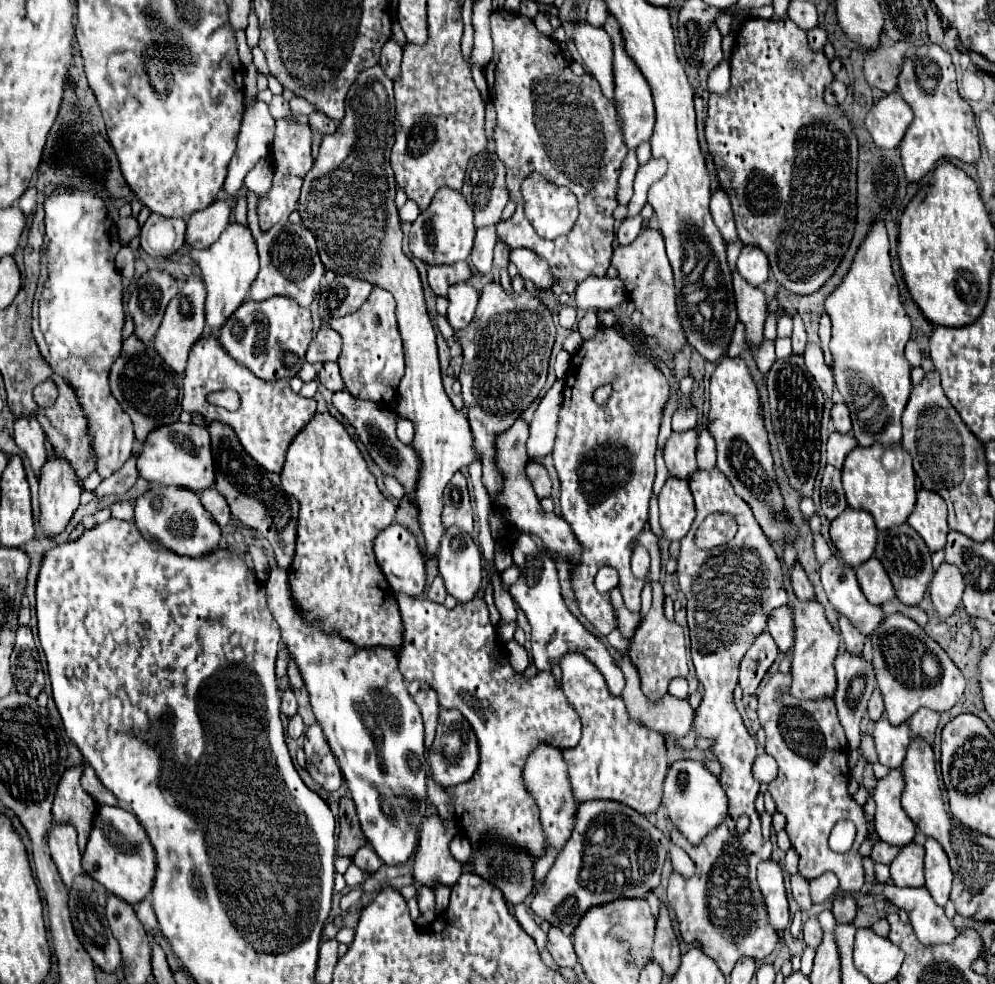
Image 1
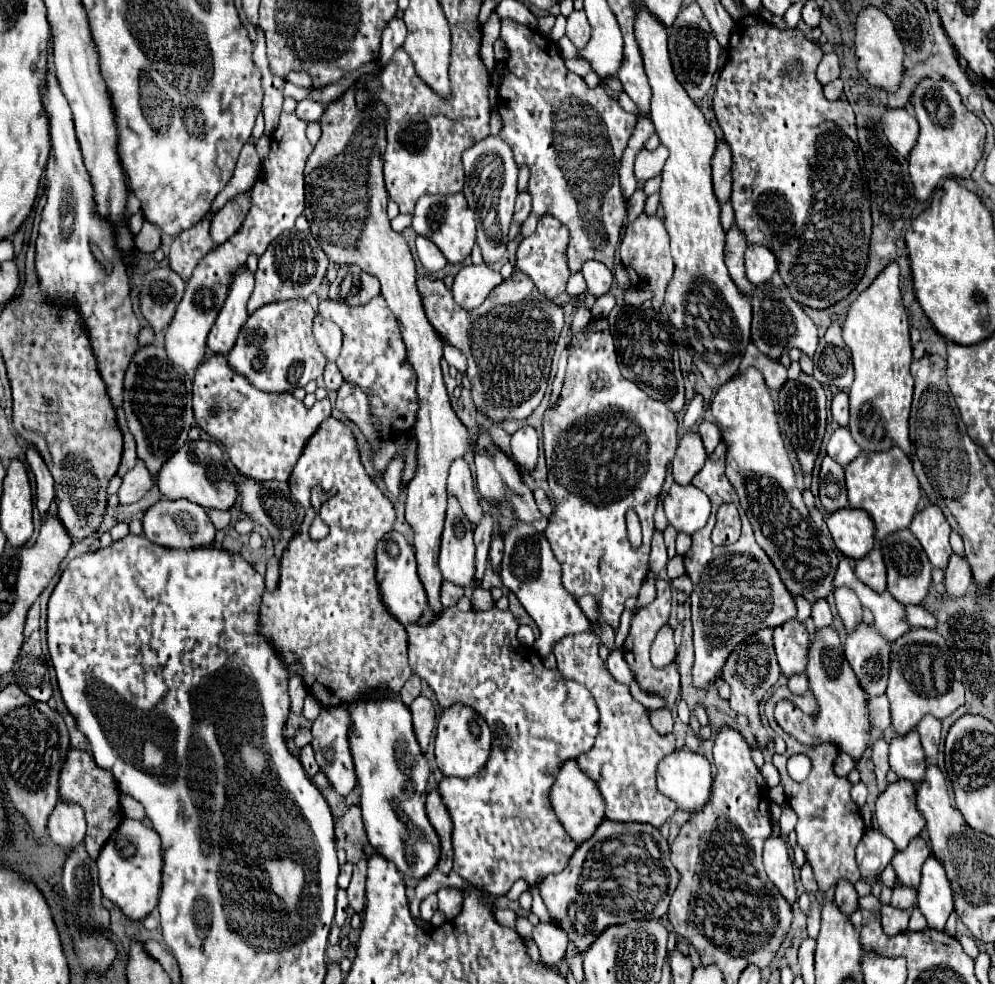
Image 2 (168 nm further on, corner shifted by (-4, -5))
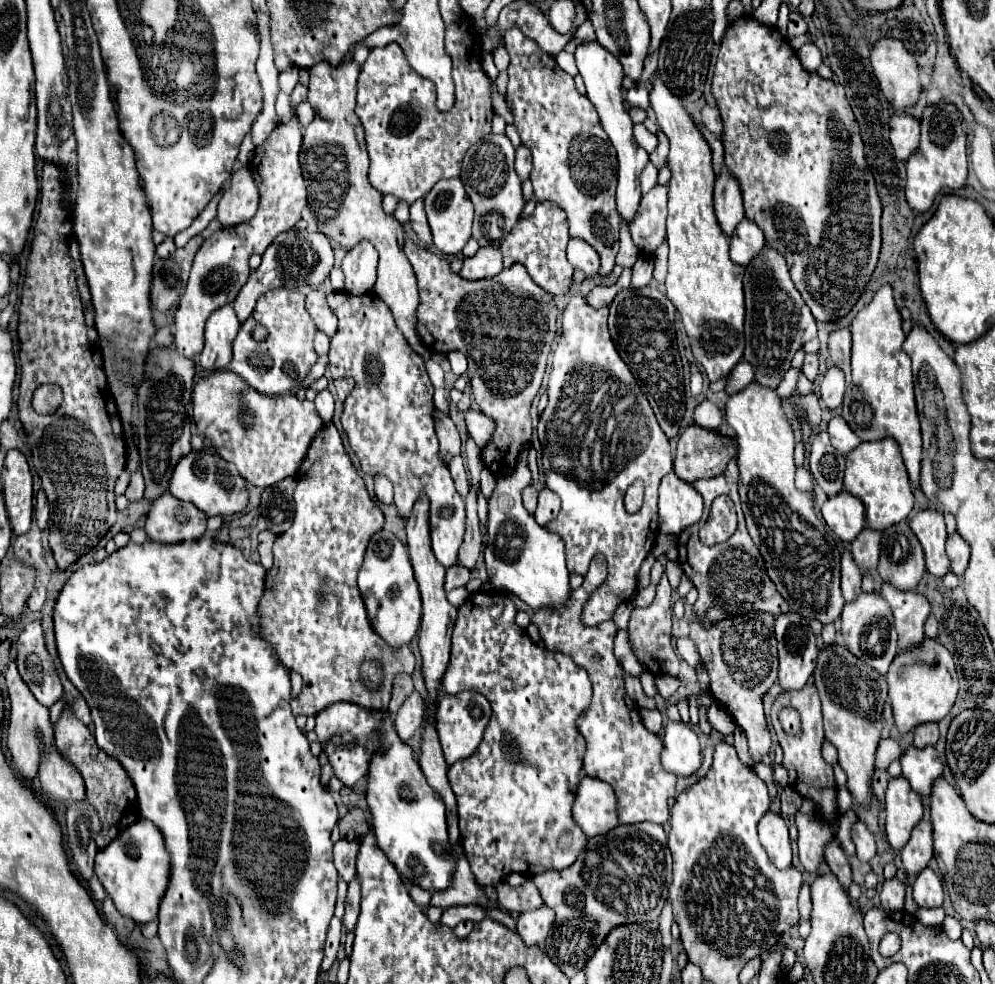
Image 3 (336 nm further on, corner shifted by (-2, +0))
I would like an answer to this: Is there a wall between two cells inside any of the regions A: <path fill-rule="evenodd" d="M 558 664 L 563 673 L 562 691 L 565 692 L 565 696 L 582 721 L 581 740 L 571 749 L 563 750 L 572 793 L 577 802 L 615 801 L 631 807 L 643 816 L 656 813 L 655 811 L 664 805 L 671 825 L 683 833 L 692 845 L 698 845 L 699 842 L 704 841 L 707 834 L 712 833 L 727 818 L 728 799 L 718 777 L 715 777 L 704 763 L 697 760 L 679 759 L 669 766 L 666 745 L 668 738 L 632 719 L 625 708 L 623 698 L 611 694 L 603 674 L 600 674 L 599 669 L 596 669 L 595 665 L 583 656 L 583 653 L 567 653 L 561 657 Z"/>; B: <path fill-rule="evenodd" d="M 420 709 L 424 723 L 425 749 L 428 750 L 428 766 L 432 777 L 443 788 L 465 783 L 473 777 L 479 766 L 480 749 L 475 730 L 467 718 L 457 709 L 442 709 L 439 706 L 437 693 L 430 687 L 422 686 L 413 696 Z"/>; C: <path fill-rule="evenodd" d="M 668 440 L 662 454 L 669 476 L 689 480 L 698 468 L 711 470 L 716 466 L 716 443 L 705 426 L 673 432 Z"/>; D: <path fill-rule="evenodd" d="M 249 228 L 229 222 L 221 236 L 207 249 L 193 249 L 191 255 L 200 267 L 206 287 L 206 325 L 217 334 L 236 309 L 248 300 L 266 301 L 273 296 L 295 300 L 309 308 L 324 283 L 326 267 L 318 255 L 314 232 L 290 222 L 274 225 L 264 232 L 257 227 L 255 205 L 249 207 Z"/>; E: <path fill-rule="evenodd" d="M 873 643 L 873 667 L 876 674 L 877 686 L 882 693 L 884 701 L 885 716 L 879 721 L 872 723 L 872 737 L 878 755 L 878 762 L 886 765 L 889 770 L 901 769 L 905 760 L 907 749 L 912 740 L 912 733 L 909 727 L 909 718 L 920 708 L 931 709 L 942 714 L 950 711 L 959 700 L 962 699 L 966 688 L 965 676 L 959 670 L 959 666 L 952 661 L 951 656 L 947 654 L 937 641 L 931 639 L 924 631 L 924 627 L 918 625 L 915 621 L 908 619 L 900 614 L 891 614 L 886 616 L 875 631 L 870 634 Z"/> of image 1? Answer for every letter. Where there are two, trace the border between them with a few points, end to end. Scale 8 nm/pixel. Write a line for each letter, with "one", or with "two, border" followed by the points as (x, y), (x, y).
A: two, border (670, 766), (666, 770), (662, 782), (662, 804)
B: two, border (440, 708), (436, 735), (429, 750)
C: two, border (698, 429), (695, 451), (695, 460), (698, 467)
D: two, border (249, 228), (251, 236), (255, 241), (259, 262), (256, 276), (249, 289), (250, 299)
E: two, border (885, 715), (895, 725), (907, 722)

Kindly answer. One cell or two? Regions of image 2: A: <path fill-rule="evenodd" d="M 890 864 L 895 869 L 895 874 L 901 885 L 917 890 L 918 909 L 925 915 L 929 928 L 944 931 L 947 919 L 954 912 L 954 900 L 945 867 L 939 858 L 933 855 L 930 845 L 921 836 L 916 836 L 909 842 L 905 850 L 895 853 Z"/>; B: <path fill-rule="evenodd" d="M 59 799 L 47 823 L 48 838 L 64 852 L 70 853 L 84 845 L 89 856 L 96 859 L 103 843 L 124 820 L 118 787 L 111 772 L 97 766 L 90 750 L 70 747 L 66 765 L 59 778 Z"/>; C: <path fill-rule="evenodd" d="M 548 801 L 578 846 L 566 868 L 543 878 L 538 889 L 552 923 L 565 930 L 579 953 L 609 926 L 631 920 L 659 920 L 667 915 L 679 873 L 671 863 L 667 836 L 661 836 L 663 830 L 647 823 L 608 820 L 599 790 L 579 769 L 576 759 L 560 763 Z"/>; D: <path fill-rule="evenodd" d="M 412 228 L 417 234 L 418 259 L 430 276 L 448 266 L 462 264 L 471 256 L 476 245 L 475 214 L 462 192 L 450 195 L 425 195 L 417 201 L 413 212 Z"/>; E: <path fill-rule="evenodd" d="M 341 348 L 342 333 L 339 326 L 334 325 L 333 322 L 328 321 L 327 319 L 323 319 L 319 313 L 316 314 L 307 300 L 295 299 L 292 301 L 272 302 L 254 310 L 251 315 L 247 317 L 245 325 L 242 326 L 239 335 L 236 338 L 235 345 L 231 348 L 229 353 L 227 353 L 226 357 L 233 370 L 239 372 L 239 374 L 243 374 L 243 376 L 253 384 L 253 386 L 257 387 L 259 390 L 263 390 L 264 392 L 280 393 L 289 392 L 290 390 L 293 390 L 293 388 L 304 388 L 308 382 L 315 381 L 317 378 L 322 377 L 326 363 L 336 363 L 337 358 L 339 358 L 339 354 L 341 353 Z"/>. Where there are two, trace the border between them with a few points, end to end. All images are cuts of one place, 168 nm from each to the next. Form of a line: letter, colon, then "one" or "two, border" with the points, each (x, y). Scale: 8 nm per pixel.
A: two, border (931, 852), (921, 867), (920, 882), (916, 888)
B: two, border (59, 799), (77, 804), (83, 811), (85, 821), (84, 844)
C: two, border (605, 816), (598, 823), (594, 831), (586, 839), (578, 843)
D: two, border (417, 235), (429, 240), (448, 262)
E: two, border (316, 314), (312, 320), (311, 331), (326, 362)

